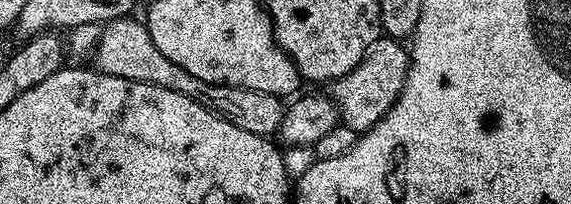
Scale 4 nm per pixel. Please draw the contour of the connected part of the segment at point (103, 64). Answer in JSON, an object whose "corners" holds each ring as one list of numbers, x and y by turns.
{"corners":[[122,18,110,20,100,29,101,37,97,40,97,49,93,52,92,67,103,74,111,74,119,78,131,78,135,82,147,82,155,86,163,86,167,90,175,90,187,98,191,98,208,112,214,112,221,120,239,126,239,130,251,130,251,134,272,137,281,124,286,105,282,97,272,96,259,90,232,88,222,84,208,84,195,74,187,74,183,66,175,66,171,58,159,51,159,46,151,42,151,34,140,19]]}

